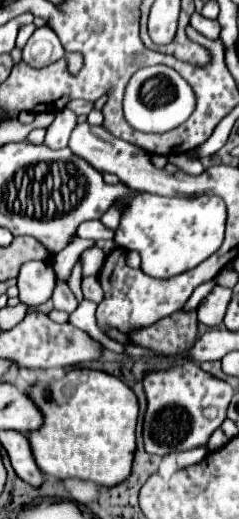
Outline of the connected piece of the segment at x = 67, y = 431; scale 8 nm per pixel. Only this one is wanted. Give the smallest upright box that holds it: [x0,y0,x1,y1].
[29,369,139,487]

